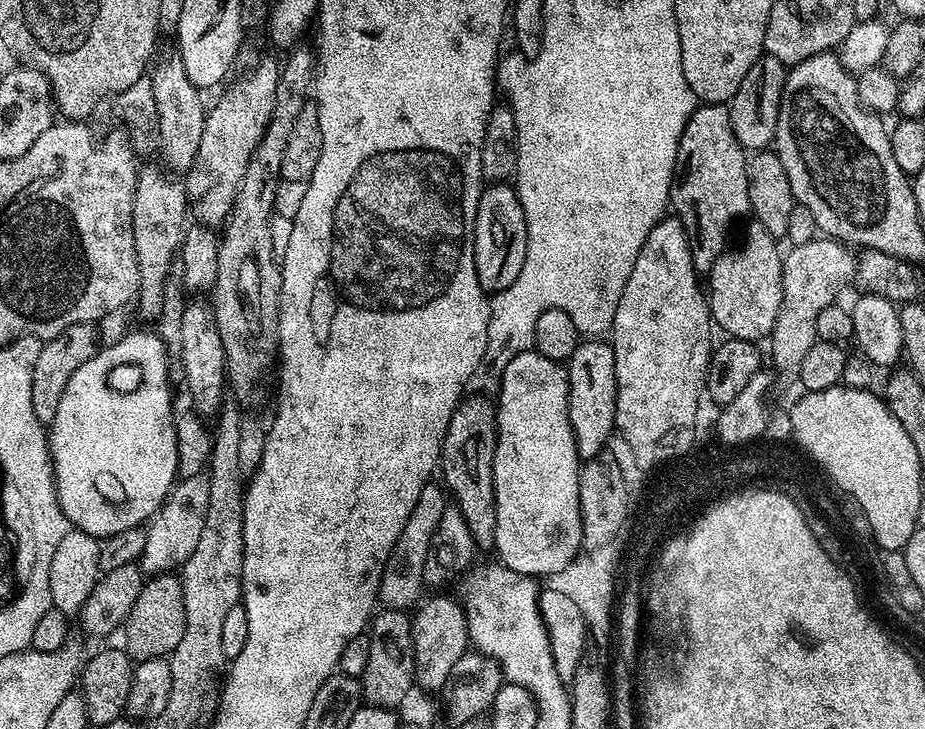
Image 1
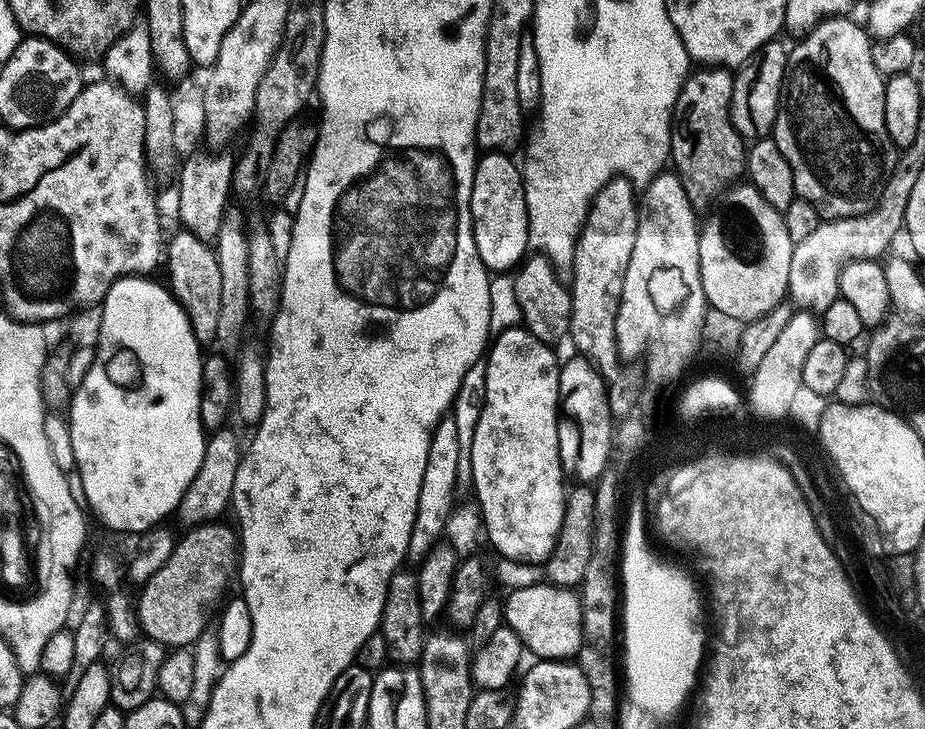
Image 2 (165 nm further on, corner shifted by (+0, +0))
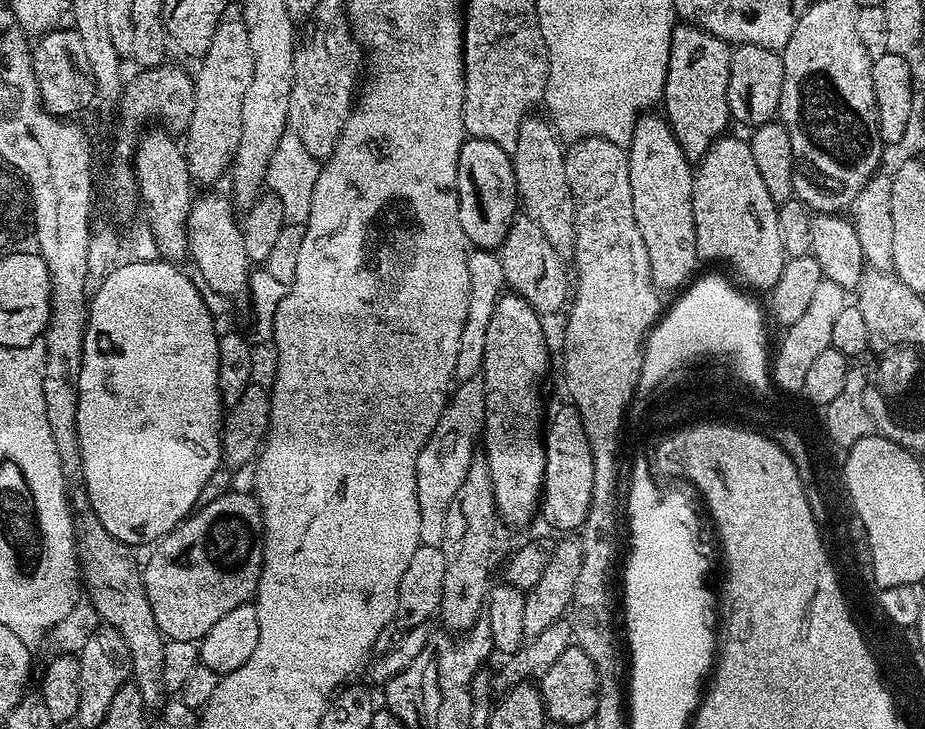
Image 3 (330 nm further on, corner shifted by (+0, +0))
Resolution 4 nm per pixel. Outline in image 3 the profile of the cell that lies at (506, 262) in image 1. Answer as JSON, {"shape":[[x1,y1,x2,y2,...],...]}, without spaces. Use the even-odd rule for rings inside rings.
{"shape":[[475,138,465,139,458,154,456,171,456,193,458,194,458,222,464,231,464,239,469,245,480,250,499,249,506,238,508,227,518,212,518,174,512,168,512,157,494,142]]}

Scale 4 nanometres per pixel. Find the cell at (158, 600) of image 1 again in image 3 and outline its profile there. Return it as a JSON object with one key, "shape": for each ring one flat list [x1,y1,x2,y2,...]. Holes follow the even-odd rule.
{"shape":[[233,490,210,502,210,506,196,508,176,525,173,532,162,537,151,552,148,565,142,568,142,583,150,610,154,610,158,630,168,640,203,640,218,618,230,614,234,606,247,604,255,597,264,561,264,520,260,516,255,495,248,493,247,496,244,492]]}

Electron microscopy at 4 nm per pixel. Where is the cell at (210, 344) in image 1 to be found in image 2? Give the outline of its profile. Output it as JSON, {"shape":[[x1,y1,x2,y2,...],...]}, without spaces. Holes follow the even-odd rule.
{"shape":[[177,230,166,240,167,287,190,318,190,326,201,345,211,345,218,330,218,310,222,310,222,276,218,274,215,251,194,234]]}

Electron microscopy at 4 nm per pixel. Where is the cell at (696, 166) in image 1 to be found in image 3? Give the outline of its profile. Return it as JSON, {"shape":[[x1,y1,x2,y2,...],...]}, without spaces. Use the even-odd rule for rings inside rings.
{"shape":[[680,22,672,29,662,109,678,146,682,146,682,154,690,162,703,160,712,145,727,133,724,131,730,125,728,83,732,54,727,40,711,36,694,24]]}

